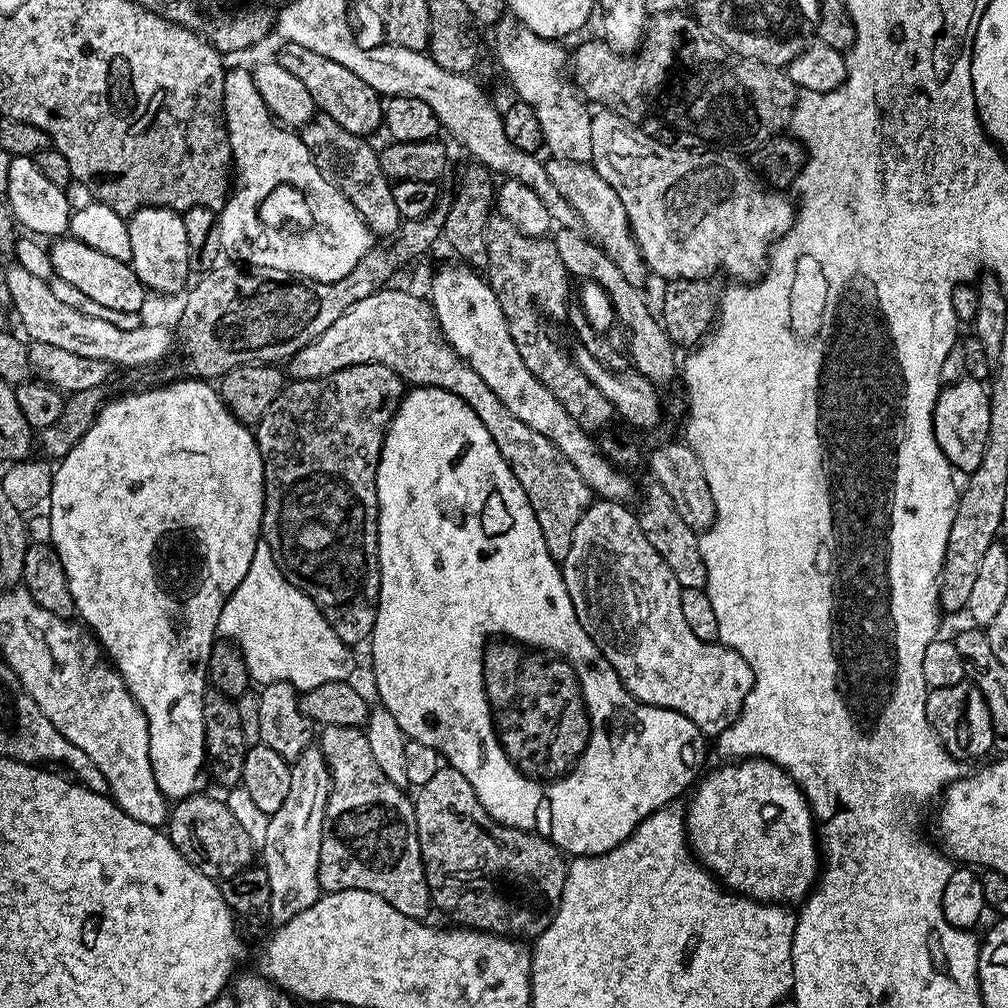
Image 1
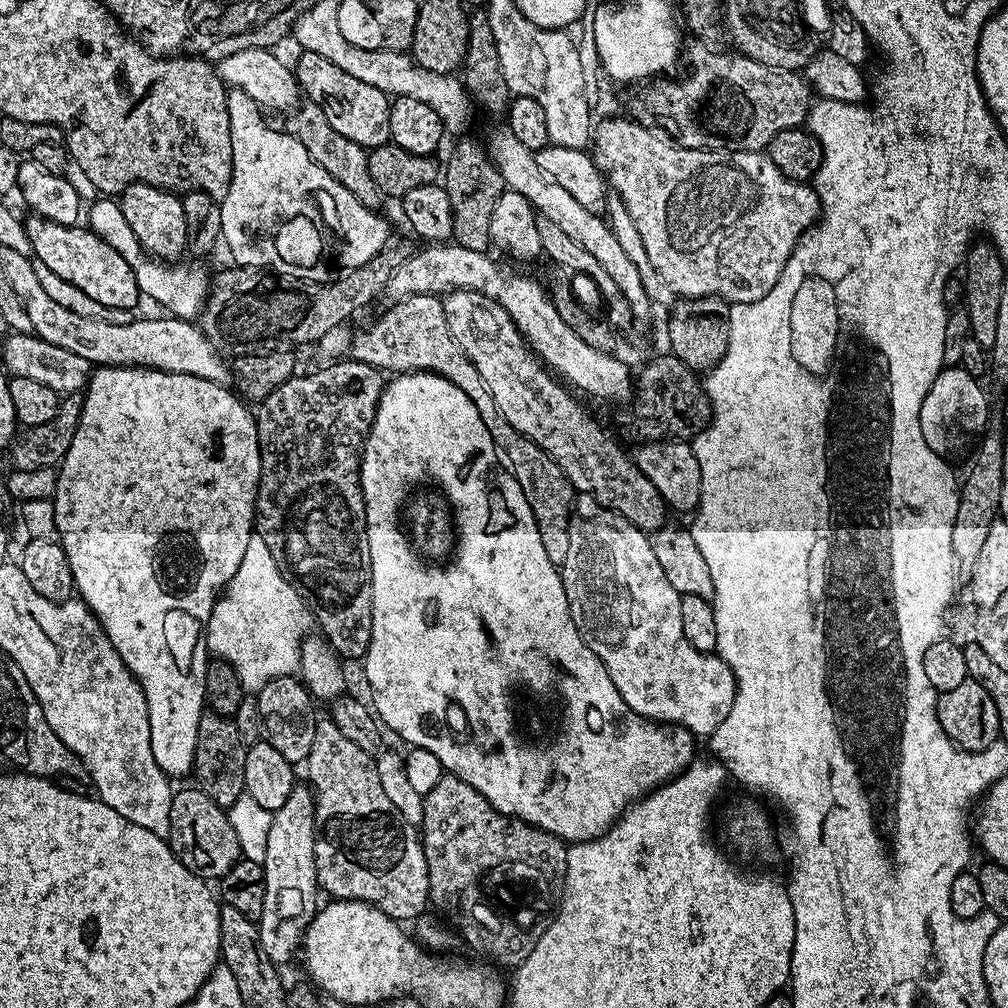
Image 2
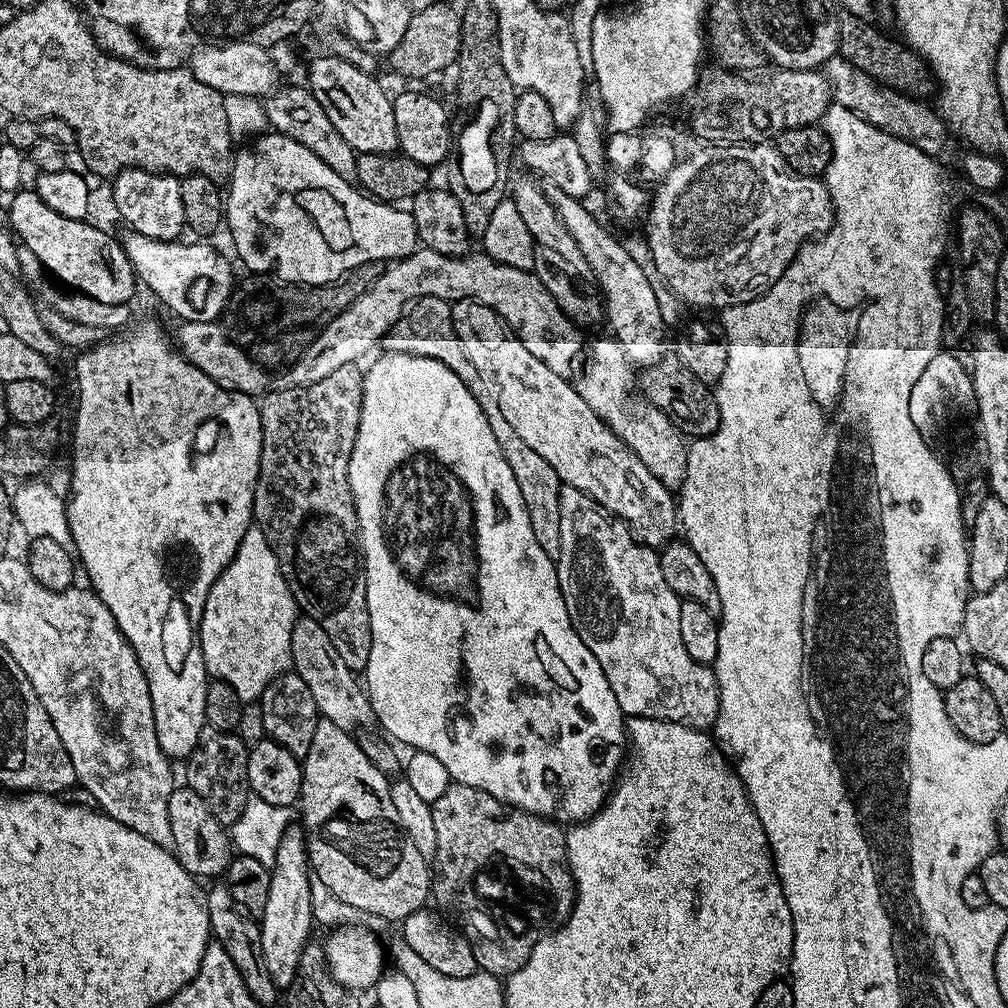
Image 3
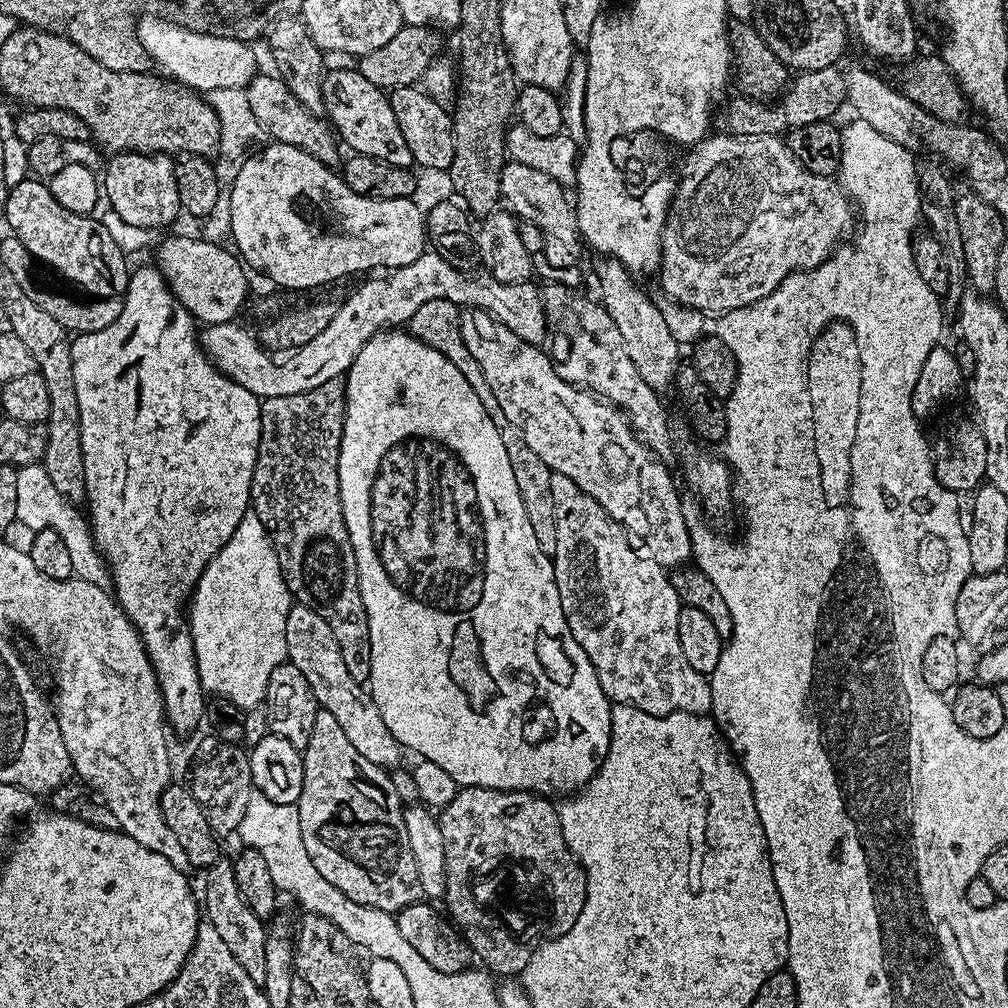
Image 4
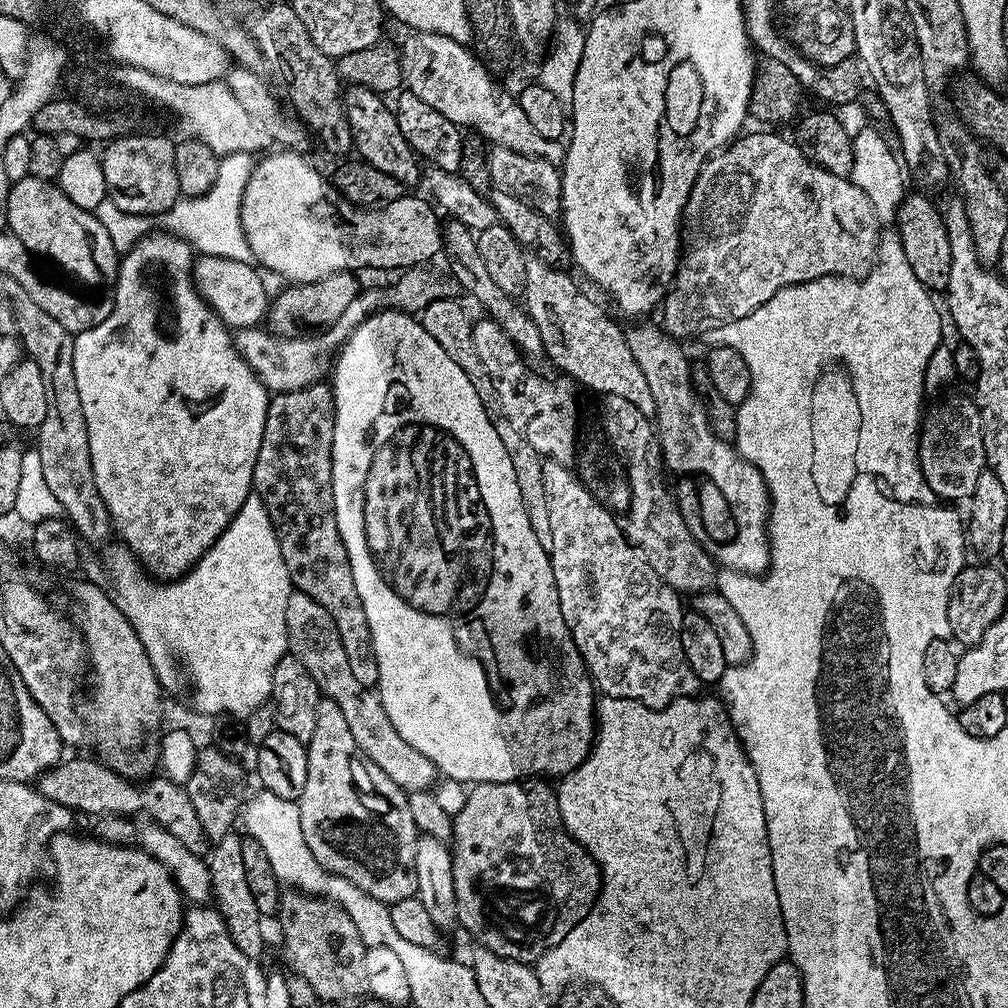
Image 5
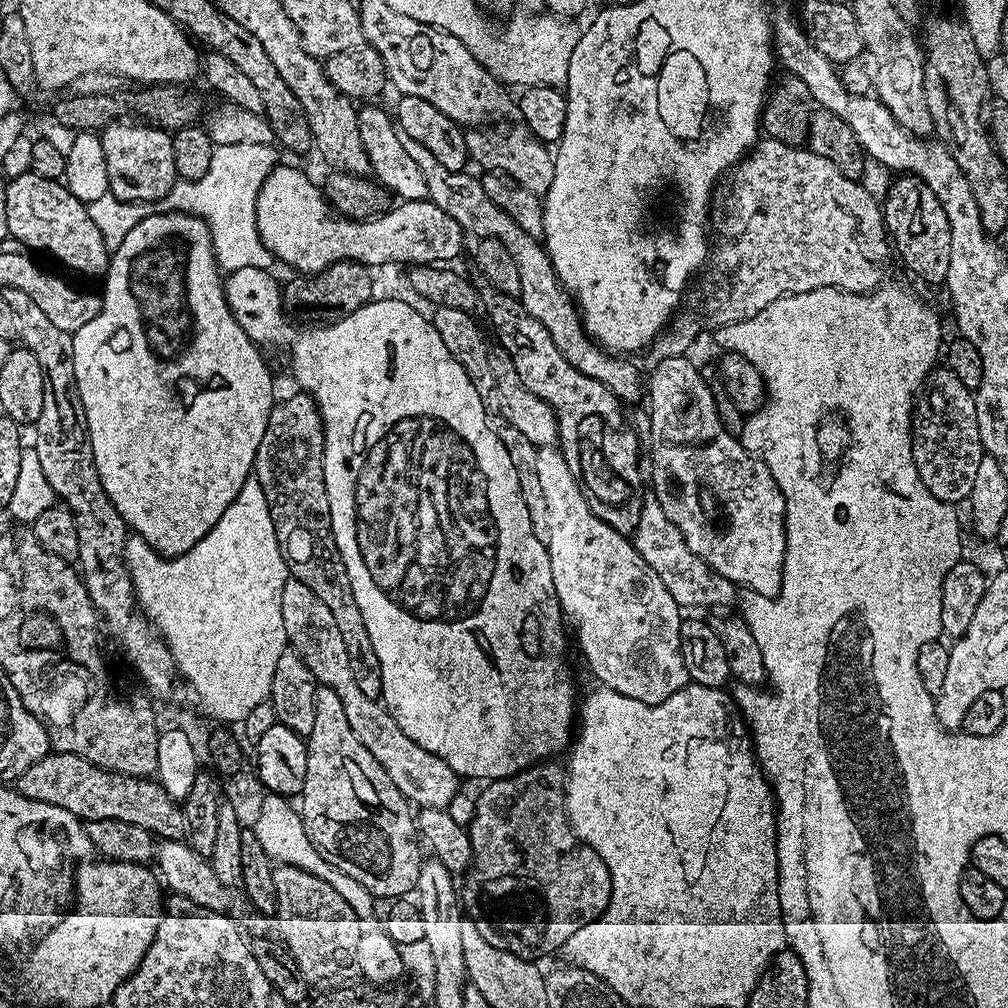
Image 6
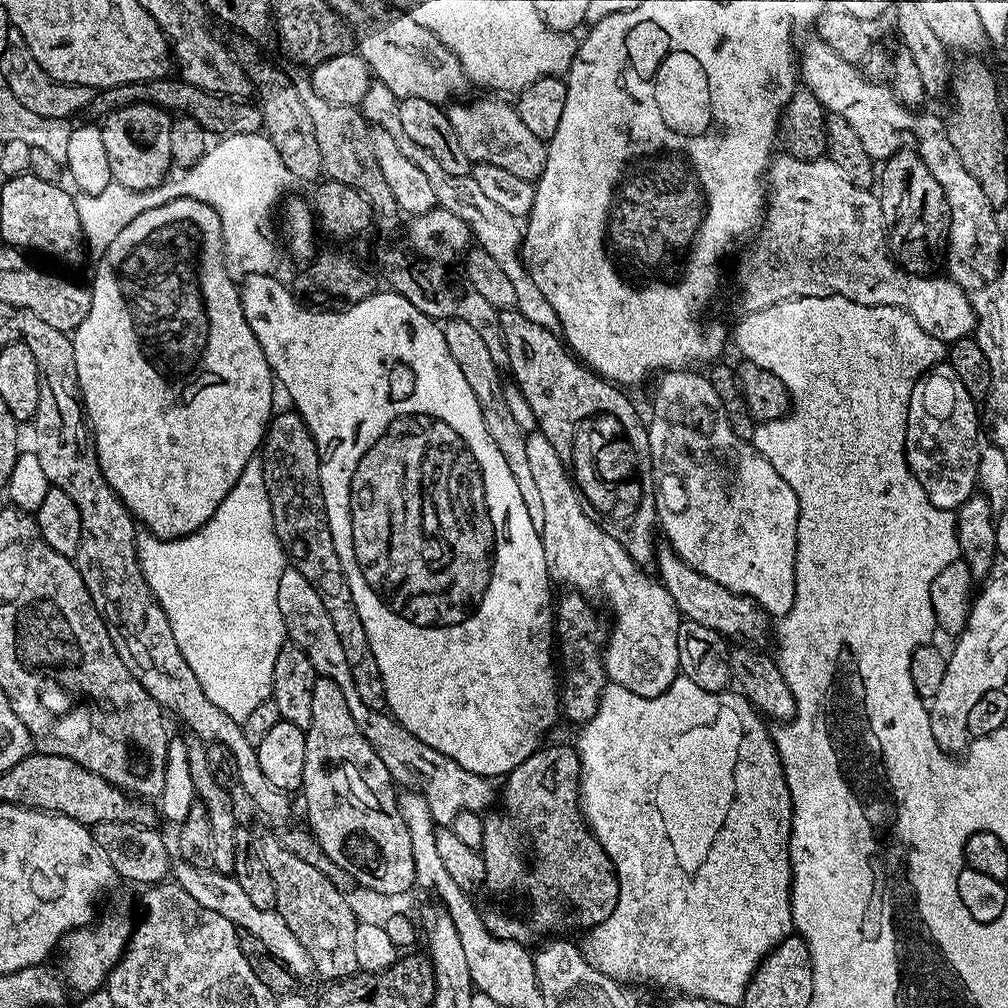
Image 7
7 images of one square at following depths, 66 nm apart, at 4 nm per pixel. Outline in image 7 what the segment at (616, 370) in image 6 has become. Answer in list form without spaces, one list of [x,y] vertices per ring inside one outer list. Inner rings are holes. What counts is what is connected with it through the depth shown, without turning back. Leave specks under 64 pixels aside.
[[[374,80],[370,90],[366,92],[366,97],[360,105],[364,119],[384,130],[389,131],[393,136],[394,142],[402,149],[402,154],[414,162],[416,166],[429,179],[429,185],[433,187],[436,203],[439,207],[449,210],[456,220],[465,222],[472,232],[475,243],[499,262],[503,272],[510,278],[515,290],[515,309],[529,318],[530,322],[538,322],[544,328],[555,331],[559,327],[559,320],[554,308],[547,302],[545,294],[538,286],[535,275],[531,272],[529,265],[520,258],[524,254],[526,246],[526,236],[521,221],[507,213],[502,206],[495,205],[493,201],[480,189],[478,182],[469,175],[454,175],[446,172],[439,161],[435,160],[432,154],[427,153],[422,146],[416,145],[403,130],[402,121],[399,120],[398,106],[400,101],[392,90],[384,83]],[[528,267],[528,268],[527,268]]]

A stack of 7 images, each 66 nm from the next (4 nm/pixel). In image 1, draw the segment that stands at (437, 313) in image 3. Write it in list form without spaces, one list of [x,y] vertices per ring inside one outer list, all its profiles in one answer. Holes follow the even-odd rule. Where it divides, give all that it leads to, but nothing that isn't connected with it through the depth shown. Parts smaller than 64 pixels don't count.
[[[382,287],[374,294],[370,294],[370,298],[362,298],[362,302],[354,302],[354,306],[350,306],[350,310],[346,310],[346,314],[342,314],[342,318],[338,318],[334,326],[330,326],[330,330],[326,330],[312,344],[307,344],[291,356],[286,364],[291,379],[323,380],[332,372],[342,372],[353,368],[356,364],[381,364],[393,368],[400,375],[400,379],[409,385],[418,388],[441,388],[462,398],[462,402],[466,402],[468,411],[477,415],[482,426],[490,430],[490,438],[494,438],[494,446],[498,446],[501,460],[505,460],[514,478],[518,478],[522,490],[526,490],[526,498],[538,518],[542,538],[546,538],[546,550],[550,550],[550,558],[563,562],[566,554],[570,554],[570,546],[574,542],[574,526],[578,526],[584,511],[594,503],[592,487],[564,457],[562,450],[558,450],[558,446],[550,442],[550,438],[538,434],[538,430],[530,430],[526,422],[518,422],[518,418],[514,418],[514,414],[510,414],[506,406],[502,406],[494,390],[490,390],[490,386],[482,382],[477,372],[448,345],[444,335],[440,333],[440,323],[436,321],[431,303],[425,297],[423,300],[412,292],[403,292],[396,287]]]

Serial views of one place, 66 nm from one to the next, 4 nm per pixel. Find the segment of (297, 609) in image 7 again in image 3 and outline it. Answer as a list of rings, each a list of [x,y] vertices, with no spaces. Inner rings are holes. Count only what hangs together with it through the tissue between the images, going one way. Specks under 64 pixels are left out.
[[[301,615],[292,631],[291,667],[306,682],[310,695],[316,703],[323,719],[334,722],[334,726],[351,729],[352,724],[372,724],[374,717],[368,701],[368,693],[362,687],[357,673],[342,662],[338,650],[334,650],[334,642],[330,642],[330,634],[318,626],[310,617]]]

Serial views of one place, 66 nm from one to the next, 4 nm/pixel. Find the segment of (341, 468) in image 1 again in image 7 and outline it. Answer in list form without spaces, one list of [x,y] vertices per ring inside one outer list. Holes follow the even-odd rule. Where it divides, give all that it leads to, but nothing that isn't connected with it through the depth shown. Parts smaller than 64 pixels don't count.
[[[294,410],[287,411],[277,411],[273,415],[258,453],[258,459],[264,467],[276,533],[291,567],[298,569],[302,578],[306,578],[306,582],[310,582],[310,586],[318,590],[318,598],[322,598],[322,606],[326,606],[326,614],[330,614],[330,622],[334,622],[334,630],[346,653],[346,666],[350,666],[350,678],[354,678],[354,690],[358,690],[358,698],[362,698],[366,706],[383,709],[385,702],[382,670],[378,670],[378,658],[374,658],[374,650],[362,626],[362,618],[358,618],[358,610],[354,606],[354,598],[350,594],[338,550],[334,550],[334,538],[330,534],[326,518],[320,489],[322,457],[318,454],[316,443],[304,419]]]

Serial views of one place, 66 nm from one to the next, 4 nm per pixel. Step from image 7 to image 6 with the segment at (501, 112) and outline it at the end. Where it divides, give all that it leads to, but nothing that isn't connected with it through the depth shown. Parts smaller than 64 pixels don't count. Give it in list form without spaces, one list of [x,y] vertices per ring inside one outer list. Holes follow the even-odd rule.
[[[476,126],[465,131],[464,141],[468,147],[468,155],[473,161],[481,164],[481,169],[495,170],[514,178],[530,194],[544,197],[550,190],[550,182],[554,182],[554,156],[549,145],[541,144],[535,136],[527,131],[503,132],[500,126]]]

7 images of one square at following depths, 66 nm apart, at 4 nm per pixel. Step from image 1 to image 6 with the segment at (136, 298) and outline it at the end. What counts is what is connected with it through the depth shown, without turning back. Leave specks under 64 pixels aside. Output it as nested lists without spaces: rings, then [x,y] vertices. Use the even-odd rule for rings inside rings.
[[[27,172],[21,176],[13,176],[7,181],[6,190],[6,222],[8,223],[8,234],[11,239],[22,242],[30,250],[37,253],[49,252],[56,260],[61,260],[68,268],[81,272],[84,276],[103,277],[108,270],[110,253],[106,242],[102,242],[102,234],[98,234],[98,226],[88,213],[88,205],[83,204],[70,190],[64,187],[60,180],[42,178],[33,172]]]

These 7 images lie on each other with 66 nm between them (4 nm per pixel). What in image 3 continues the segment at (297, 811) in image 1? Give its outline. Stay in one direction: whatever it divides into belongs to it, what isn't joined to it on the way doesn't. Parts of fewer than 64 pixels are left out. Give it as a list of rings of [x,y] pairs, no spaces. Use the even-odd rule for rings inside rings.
[[[289,827],[282,842],[278,846],[276,862],[271,869],[270,895],[266,898],[266,910],[258,918],[260,933],[262,934],[262,958],[266,958],[266,970],[270,970],[270,978],[278,990],[286,990],[297,980],[300,972],[300,959],[303,950],[310,943],[314,921],[312,918],[312,880],[310,879],[310,865],[306,837],[299,827]]]

